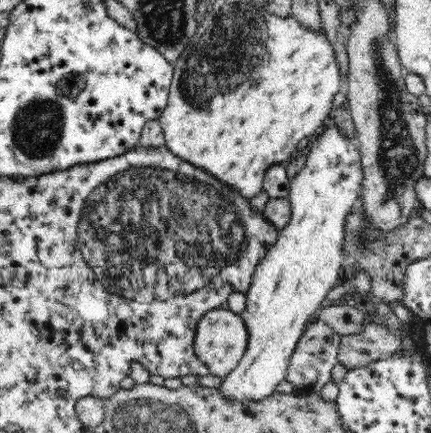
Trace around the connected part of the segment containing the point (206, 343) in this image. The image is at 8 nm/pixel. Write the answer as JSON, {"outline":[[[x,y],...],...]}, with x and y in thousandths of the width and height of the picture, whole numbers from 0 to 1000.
{"outline":[[[501,714],[483,721],[464,739],[464,748],[455,758],[450,804],[455,822],[487,852],[487,861],[520,873],[557,841],[557,831],[561,831],[559,827],[573,806],[575,785],[580,785],[580,767],[557,725],[545,725],[536,716]]]}

